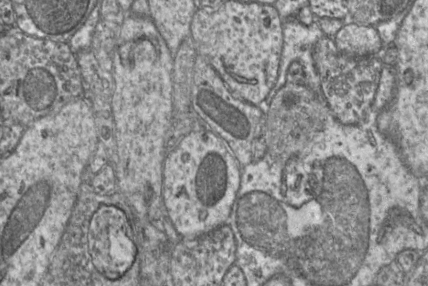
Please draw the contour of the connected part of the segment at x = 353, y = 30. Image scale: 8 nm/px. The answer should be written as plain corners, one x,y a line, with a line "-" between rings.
345,22
333,37
338,50
351,56
376,55
383,45
374,26

